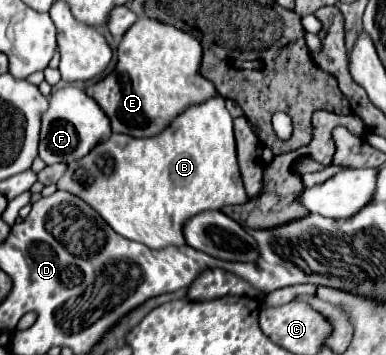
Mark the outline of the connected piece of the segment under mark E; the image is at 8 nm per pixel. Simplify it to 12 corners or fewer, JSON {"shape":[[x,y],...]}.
{"shape":[[143,16],[85,88],[113,132],[155,136],[217,94],[191,34]]}

